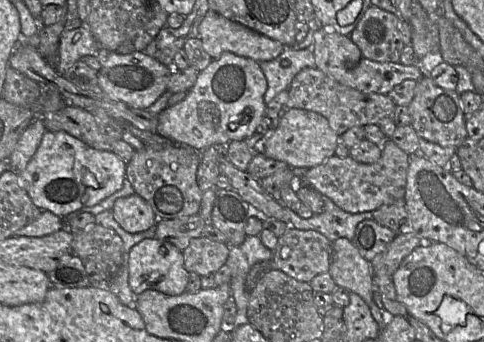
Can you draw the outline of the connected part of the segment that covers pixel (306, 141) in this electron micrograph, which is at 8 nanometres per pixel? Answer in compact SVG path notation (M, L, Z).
M285 108L285 114L277 129L266 130L263 154L271 159L285 162L291 168L313 168L335 155L340 140L330 127L328 120L319 113Z

